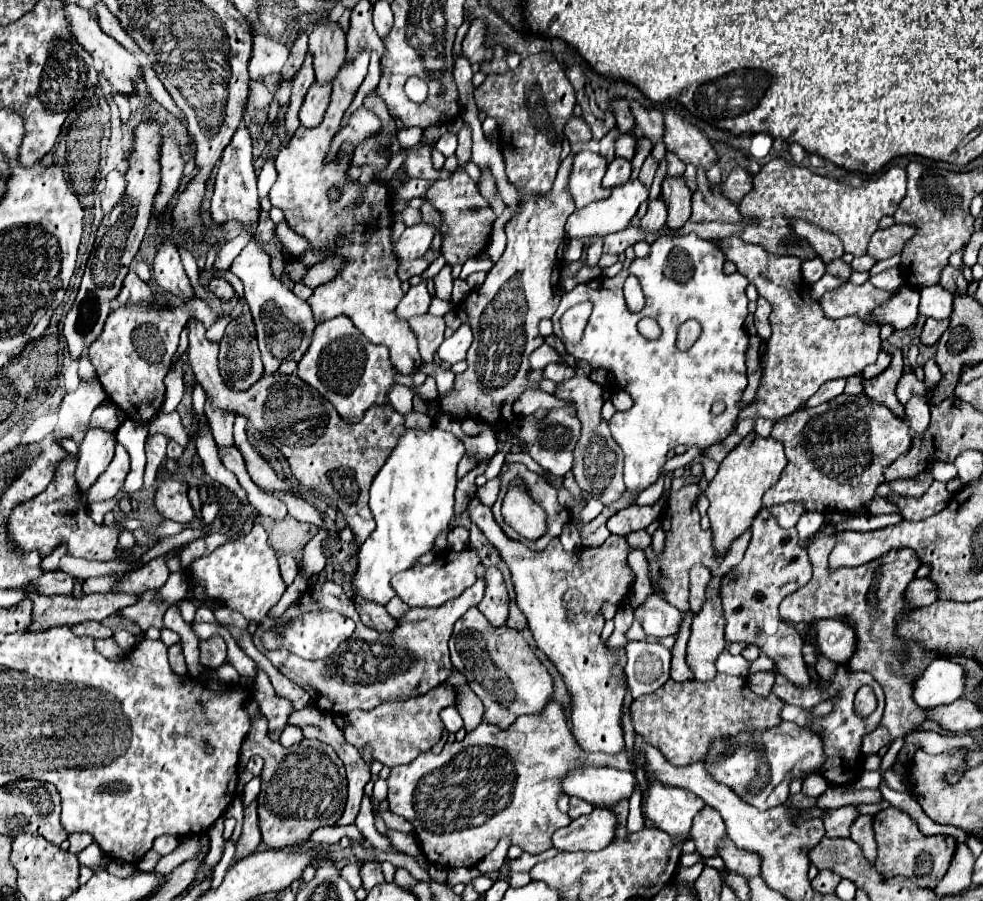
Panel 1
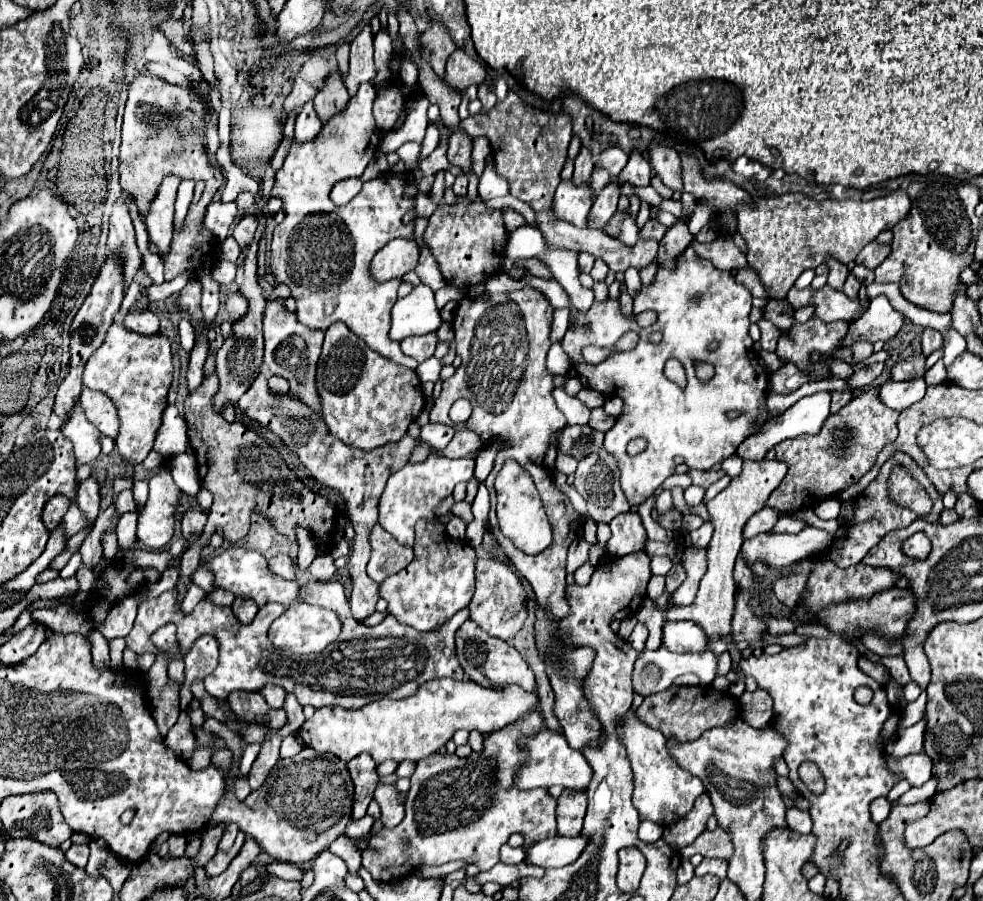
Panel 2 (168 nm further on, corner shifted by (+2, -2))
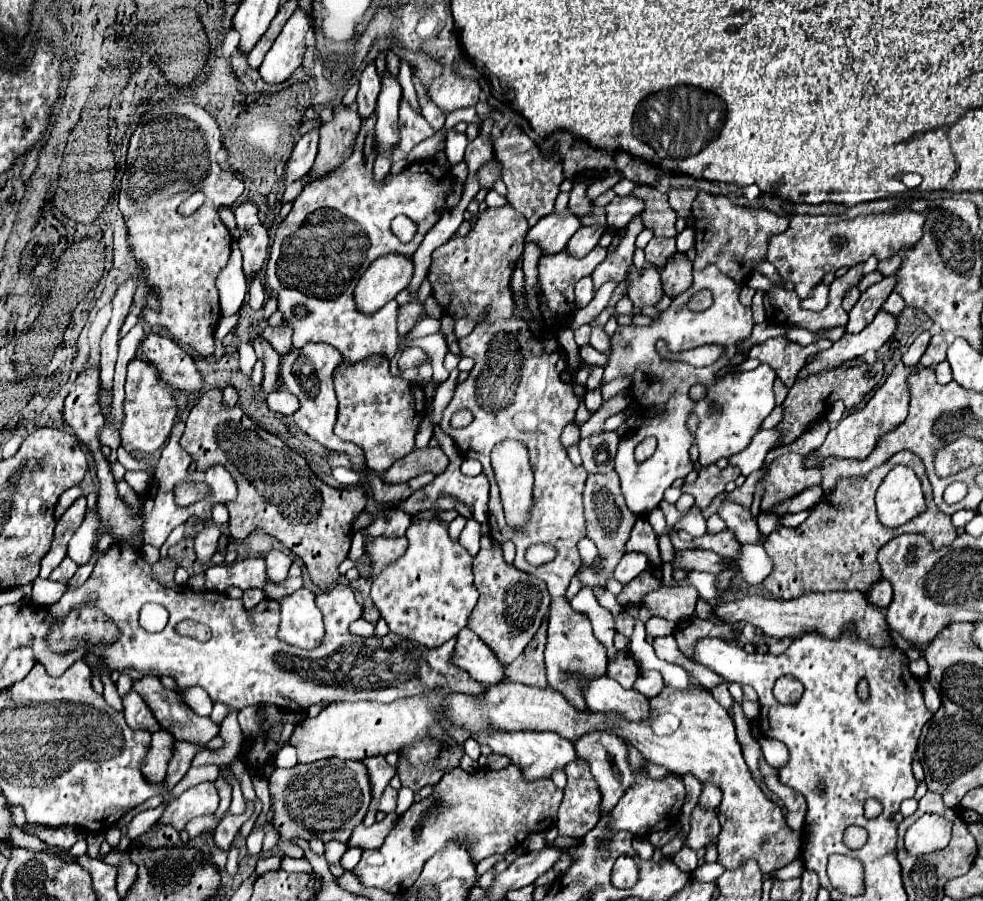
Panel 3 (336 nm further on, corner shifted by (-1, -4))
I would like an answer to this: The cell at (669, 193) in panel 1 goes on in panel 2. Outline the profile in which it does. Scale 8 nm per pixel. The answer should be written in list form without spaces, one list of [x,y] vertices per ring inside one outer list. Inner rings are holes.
[[[679,221],[675,227],[667,229],[663,241],[659,243],[659,255],[657,255],[657,265],[659,267],[675,267],[675,259],[683,255],[683,251],[691,245],[693,237],[683,221]]]

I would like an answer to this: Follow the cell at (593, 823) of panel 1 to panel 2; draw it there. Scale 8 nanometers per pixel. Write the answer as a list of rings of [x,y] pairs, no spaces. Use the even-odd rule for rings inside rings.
[[[561,835],[547,837],[547,839],[535,843],[527,849],[525,863],[537,865],[537,867],[543,867],[543,869],[563,867],[563,865],[573,863],[581,855],[585,845],[587,845],[587,837],[583,837],[583,835],[577,835],[577,837],[561,837]]]

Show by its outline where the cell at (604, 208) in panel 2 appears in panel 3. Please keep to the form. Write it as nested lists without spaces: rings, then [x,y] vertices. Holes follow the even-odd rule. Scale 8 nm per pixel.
[[[582,225],[578,229],[578,233],[574,233],[574,237],[570,239],[570,245],[566,247],[572,255],[576,257],[584,257],[588,255],[600,241],[600,237],[604,235],[606,227],[598,227],[598,225]]]

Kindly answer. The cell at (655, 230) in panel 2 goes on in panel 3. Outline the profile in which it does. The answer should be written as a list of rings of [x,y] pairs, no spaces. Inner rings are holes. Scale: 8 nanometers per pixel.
[[[652,237],[652,241],[646,245],[646,261],[650,261],[656,267],[662,267],[670,255],[676,253],[676,243],[670,237]]]

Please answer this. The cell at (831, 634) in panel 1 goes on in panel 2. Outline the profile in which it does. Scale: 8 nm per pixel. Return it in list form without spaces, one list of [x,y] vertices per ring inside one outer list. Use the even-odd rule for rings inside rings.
[[[925,719],[913,727],[909,727],[907,731],[897,731],[897,735],[887,743],[885,751],[893,757],[907,757],[913,753],[921,753],[923,751],[923,733],[925,733],[923,729],[925,729]]]

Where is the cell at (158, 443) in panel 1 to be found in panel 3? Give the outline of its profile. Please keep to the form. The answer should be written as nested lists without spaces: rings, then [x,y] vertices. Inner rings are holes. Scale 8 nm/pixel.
[[[184,523],[178,527],[176,527],[169,535],[168,539],[166,540],[166,543],[160,548],[160,559],[166,558],[168,556],[167,550],[173,546],[176,545],[184,536],[185,529],[186,529],[187,523]]]

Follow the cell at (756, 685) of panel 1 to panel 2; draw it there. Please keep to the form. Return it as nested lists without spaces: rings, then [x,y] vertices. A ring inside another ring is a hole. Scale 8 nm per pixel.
[[[757,689],[753,693],[743,693],[741,695],[741,707],[743,707],[741,717],[751,727],[765,727],[767,723],[771,723],[773,699],[763,689]]]

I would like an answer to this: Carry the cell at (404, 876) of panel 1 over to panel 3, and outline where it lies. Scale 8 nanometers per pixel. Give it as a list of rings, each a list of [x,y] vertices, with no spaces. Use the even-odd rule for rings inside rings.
[[[494,854],[486,859],[480,861],[476,864],[476,874],[477,878],[483,875],[486,871],[488,871],[492,866],[500,861],[504,860],[504,854]]]

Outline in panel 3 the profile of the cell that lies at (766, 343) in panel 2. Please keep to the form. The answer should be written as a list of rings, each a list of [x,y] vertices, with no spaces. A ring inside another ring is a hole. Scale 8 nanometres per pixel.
[[[774,337],[760,345],[754,345],[750,349],[750,357],[760,359],[760,363],[768,363],[776,371],[776,375],[790,387],[798,371],[806,365],[806,357],[830,347],[832,347],[832,341],[828,339],[818,339],[808,347],[800,347],[798,343],[792,343],[786,337]]]

